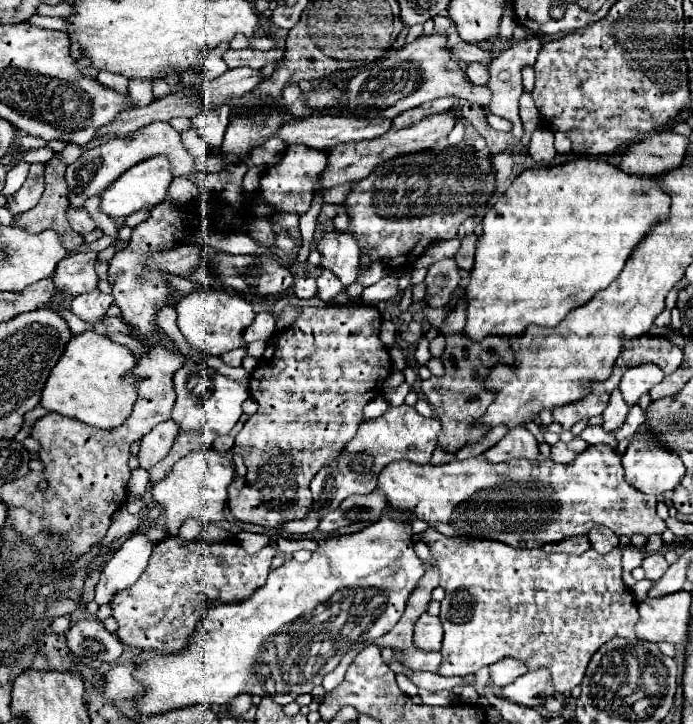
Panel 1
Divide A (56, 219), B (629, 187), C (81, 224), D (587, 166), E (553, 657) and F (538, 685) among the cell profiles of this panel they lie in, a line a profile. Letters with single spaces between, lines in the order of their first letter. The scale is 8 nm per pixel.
A
B D
C
E
F

